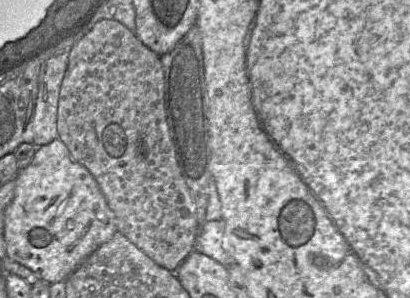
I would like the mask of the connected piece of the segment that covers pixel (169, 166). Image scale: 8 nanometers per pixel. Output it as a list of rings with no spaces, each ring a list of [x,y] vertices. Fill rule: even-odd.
[[[111,19],[97,22],[72,48],[69,54],[68,67],[61,85],[58,104],[57,133],[57,138],[65,144],[71,157],[83,165],[97,181],[108,206],[115,215],[115,223],[118,231],[126,236],[155,263],[171,272],[176,272],[179,265],[194,251],[196,237],[199,232],[199,224],[196,216],[196,204],[181,174],[168,125],[165,101],[165,76],[160,56],[145,46],[137,38],[135,33],[122,23]]]

